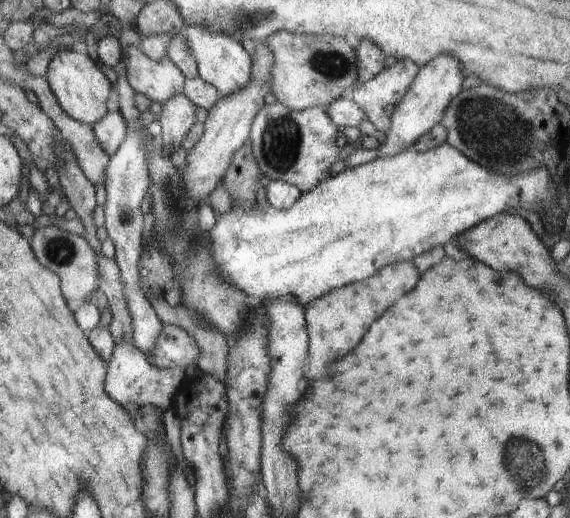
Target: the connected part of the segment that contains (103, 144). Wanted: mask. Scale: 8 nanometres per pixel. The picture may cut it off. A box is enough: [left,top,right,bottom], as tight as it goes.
[92,111,128,157]

